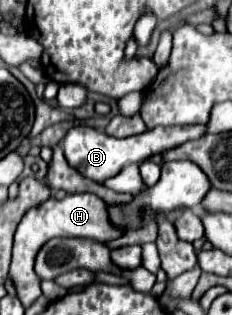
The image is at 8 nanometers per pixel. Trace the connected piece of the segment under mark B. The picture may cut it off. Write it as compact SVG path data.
M77 126L71 128L63 140L65 158L69 164L73 164L85 178L91 178L95 182L105 182L107 178L115 176L123 166L133 162L143 162L155 154L161 154L169 148L175 148L183 142L197 140L205 136L207 126L155 126L153 130L145 130L143 134L129 136L129 138L113 138L103 132L97 132L89 126Z

